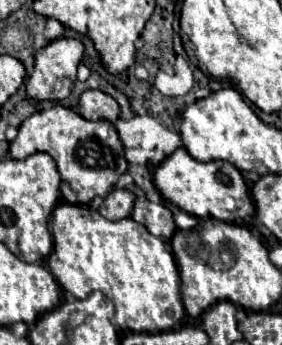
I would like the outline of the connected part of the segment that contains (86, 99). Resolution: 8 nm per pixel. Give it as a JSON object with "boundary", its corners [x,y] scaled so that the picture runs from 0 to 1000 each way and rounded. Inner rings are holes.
{"boundary":[[[312,258],[284,275],[284,293],[277,293],[277,328],[312,345],[312,351],[348,351],[348,345],[383,345],[383,351],[411,351],[418,333],[426,333],[426,310],[418,299],[362,270],[362,264],[333,264],[333,258]]]}

